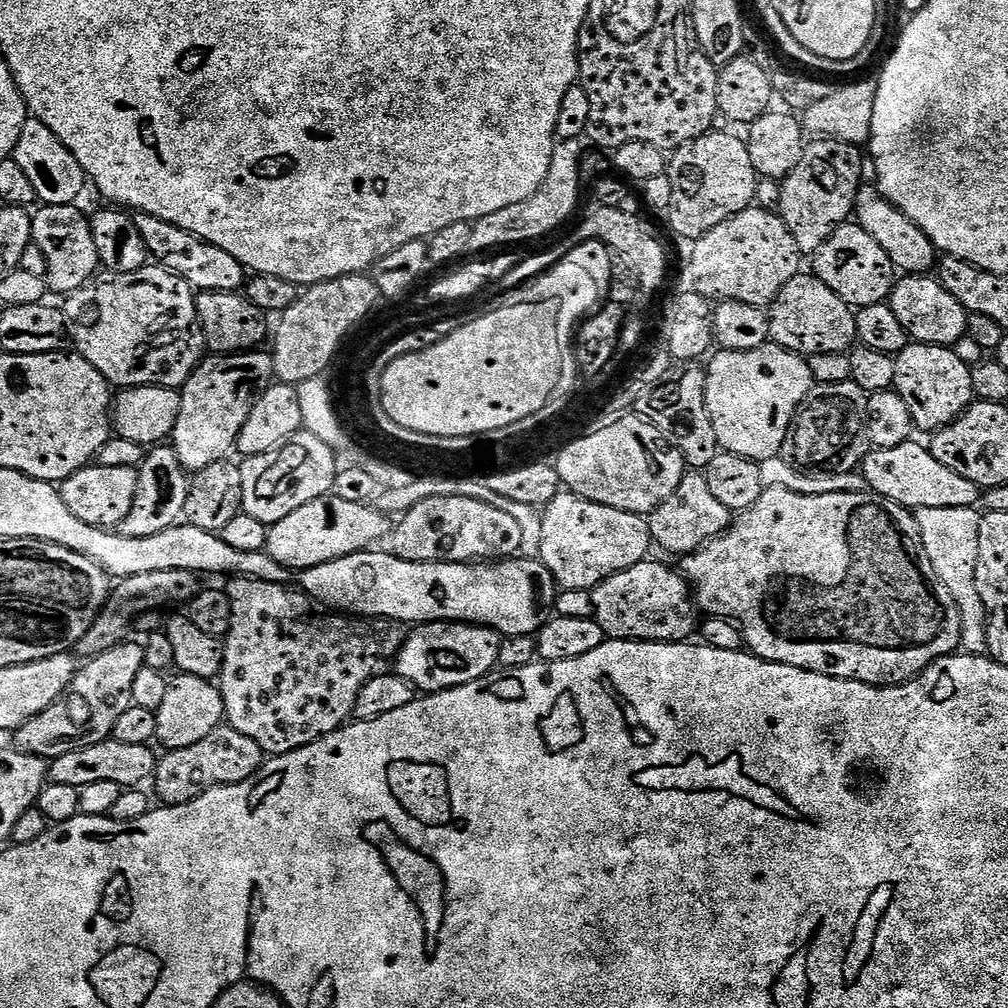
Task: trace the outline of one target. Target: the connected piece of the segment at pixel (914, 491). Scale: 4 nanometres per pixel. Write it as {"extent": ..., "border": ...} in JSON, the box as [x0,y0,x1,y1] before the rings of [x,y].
{"extent":[862,442,982,508],"border":[[[909,442],[893,448],[869,451],[862,471],[864,483],[871,491],[898,502],[904,508],[976,508],[982,500],[982,489],[970,478],[962,478],[950,466],[942,466],[924,445]]]}

